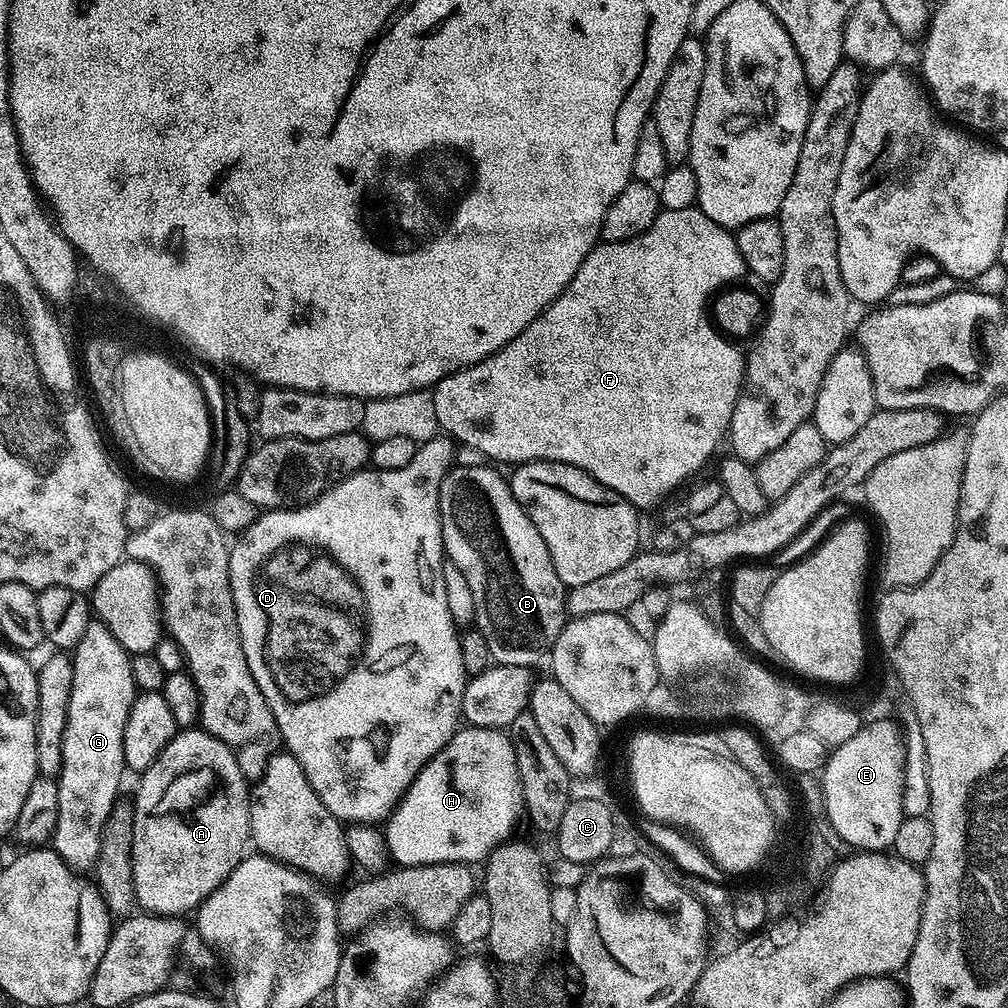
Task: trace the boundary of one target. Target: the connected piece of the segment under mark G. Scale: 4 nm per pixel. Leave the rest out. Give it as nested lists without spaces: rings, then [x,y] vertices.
[[[99,618],[89,619],[86,634],[82,634],[71,657],[74,682],[70,690],[70,706],[62,742],[62,766],[58,777],[58,822],[50,844],[74,870],[88,870],[100,859],[102,830],[106,826],[113,804],[121,795],[120,783],[124,780],[124,772],[126,773],[124,762],[126,718],[130,714],[130,706],[136,701],[138,689],[132,673],[132,656]]]

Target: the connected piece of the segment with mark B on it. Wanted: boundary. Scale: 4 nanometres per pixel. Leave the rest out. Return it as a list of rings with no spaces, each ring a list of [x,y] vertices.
[[[476,464],[470,465],[469,468],[453,467],[440,487],[440,521],[442,522],[444,555],[454,566],[458,566],[458,570],[462,570],[462,575],[466,577],[466,582],[470,585],[470,591],[474,593],[474,610],[476,611],[474,628],[486,640],[491,659],[496,664],[513,664],[514,666],[531,669],[532,664],[538,663],[543,656],[545,659],[551,653],[558,634],[564,629],[566,617],[568,616],[566,586],[560,581],[554,570],[554,562],[550,558],[550,550],[546,546],[542,534],[538,534],[534,522],[530,522],[530,518],[524,512],[524,507],[514,498],[511,483],[505,477],[503,480],[492,468],[479,468]]]

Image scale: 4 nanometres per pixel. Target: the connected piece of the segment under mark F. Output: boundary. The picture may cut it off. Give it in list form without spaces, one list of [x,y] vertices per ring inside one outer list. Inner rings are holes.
[[[699,207],[686,210],[665,208],[642,234],[625,240],[610,240],[597,243],[591,254],[578,266],[578,274],[562,290],[562,294],[518,338],[490,354],[482,362],[458,370],[439,380],[431,389],[434,409],[439,427],[453,441],[465,444],[492,460],[501,460],[507,466],[529,464],[531,460],[553,460],[580,468],[593,476],[602,486],[610,486],[622,498],[630,501],[638,510],[652,508],[663,496],[668,496],[687,476],[692,476],[712,455],[720,439],[729,435],[732,427],[734,406],[744,386],[745,353],[735,348],[733,341],[725,336],[710,319],[710,301],[725,286],[745,275],[744,259],[736,245],[736,237],[718,222],[706,218]]]

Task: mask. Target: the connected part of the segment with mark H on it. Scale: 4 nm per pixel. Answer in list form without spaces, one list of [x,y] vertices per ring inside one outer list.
[[[461,726],[406,790],[383,829],[389,857],[397,865],[409,868],[419,864],[467,864],[483,861],[505,841],[511,841],[516,823],[525,815],[522,782],[518,778],[518,762],[514,758],[512,737],[498,728]]]

